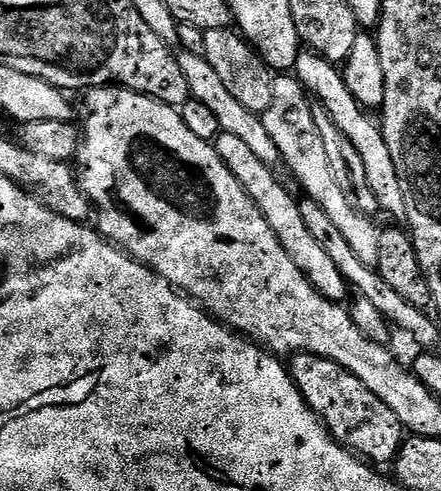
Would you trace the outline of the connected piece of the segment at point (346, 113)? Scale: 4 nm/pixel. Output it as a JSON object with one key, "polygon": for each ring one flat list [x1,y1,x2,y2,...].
{"polygon":[[315,50,300,51,293,69,294,75,305,90,329,112,334,124,351,140,355,146,367,172,367,182,373,192,380,209,391,214,394,221,403,222,407,219,406,202,400,179,391,160,391,148,382,132,382,127,371,120,372,116,353,98,342,75,342,71,322,53]]}

